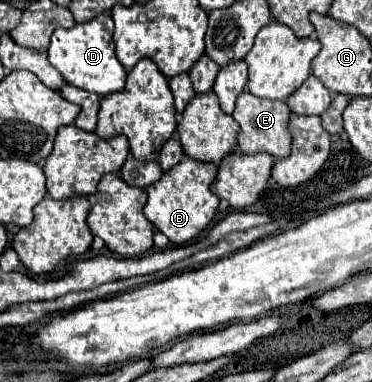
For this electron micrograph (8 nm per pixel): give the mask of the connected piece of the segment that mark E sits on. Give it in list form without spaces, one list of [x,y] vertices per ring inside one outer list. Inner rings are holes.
[[[247,90],[239,94],[237,98],[237,106],[233,112],[235,122],[241,126],[239,134],[237,134],[237,146],[243,154],[259,154],[259,152],[267,152],[275,158],[287,158],[291,154],[291,132],[289,132],[289,116],[291,110],[285,102],[277,102],[277,100],[261,100],[253,94],[249,94]]]

